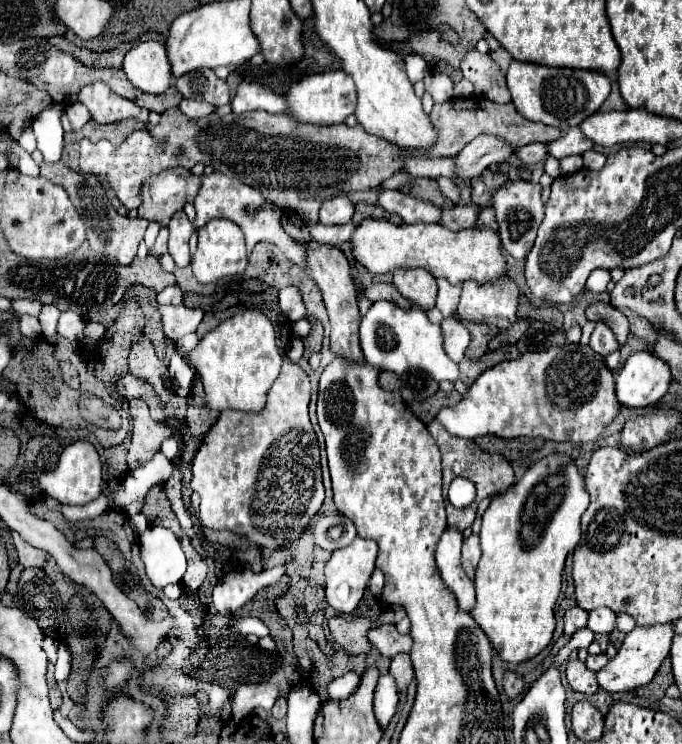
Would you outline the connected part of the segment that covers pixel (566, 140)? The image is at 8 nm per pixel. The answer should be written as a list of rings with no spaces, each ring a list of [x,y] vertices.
[[[571,127],[565,135],[561,135],[561,139],[549,143],[549,155],[555,159],[563,159],[569,155],[583,155],[591,151],[593,145],[595,143],[591,139],[585,139],[585,135],[581,135],[577,127]]]

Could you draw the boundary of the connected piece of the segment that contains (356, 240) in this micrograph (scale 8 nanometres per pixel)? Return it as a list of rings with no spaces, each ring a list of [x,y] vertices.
[[[365,219],[351,235],[351,243],[355,259],[371,273],[393,273],[397,267],[423,267],[437,279],[445,277],[451,285],[465,281],[493,283],[501,279],[501,275],[507,277],[507,261],[503,257],[501,241],[491,227],[471,227],[455,233],[439,223],[393,225],[385,219]]]

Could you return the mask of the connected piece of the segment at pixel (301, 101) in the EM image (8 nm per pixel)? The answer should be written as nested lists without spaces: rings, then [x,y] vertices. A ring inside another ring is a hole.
[[[325,71],[313,73],[303,77],[301,81],[293,83],[285,93],[287,115],[297,123],[311,123],[311,125],[335,125],[347,119],[355,107],[355,87],[353,81],[343,71]]]

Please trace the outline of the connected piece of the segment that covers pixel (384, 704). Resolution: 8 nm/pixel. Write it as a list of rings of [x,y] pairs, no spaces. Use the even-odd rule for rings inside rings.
[[[381,675],[375,687],[375,699],[373,699],[373,707],[375,707],[375,717],[379,721],[381,727],[387,727],[391,717],[395,715],[397,709],[397,687],[391,675]]]

